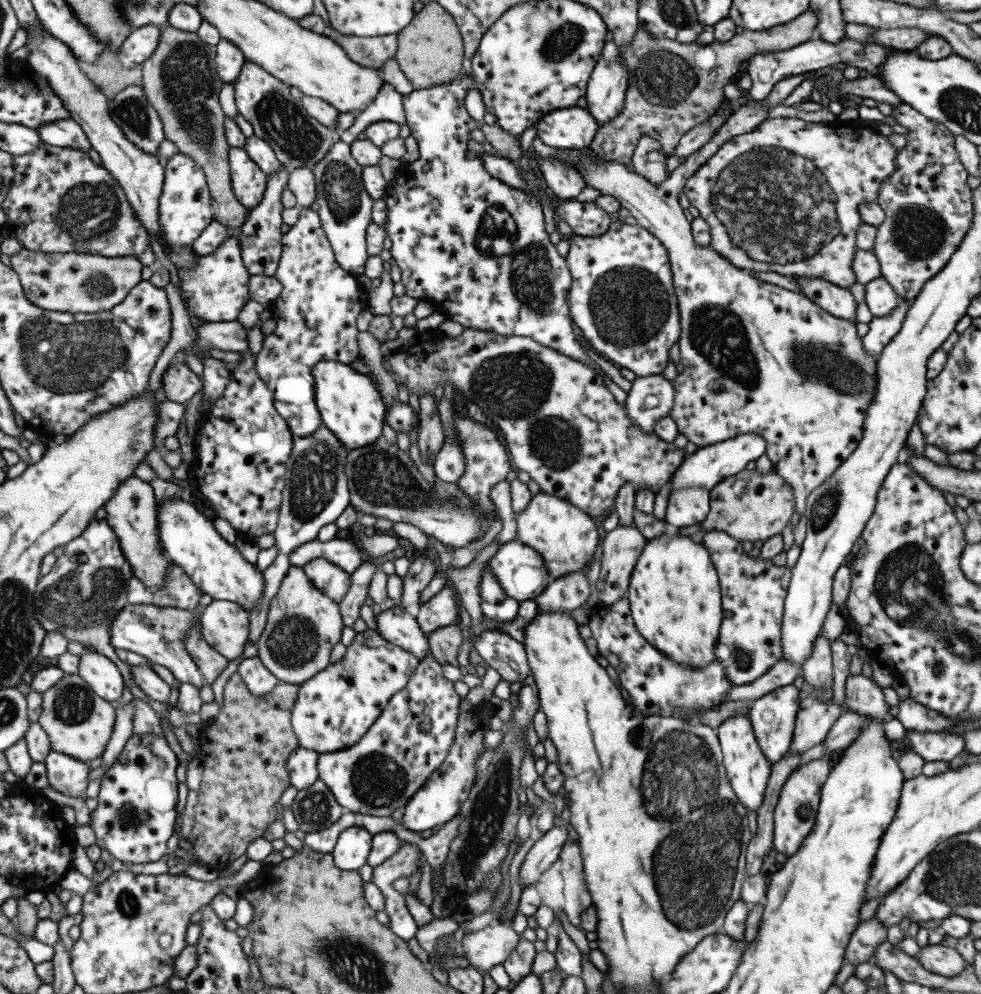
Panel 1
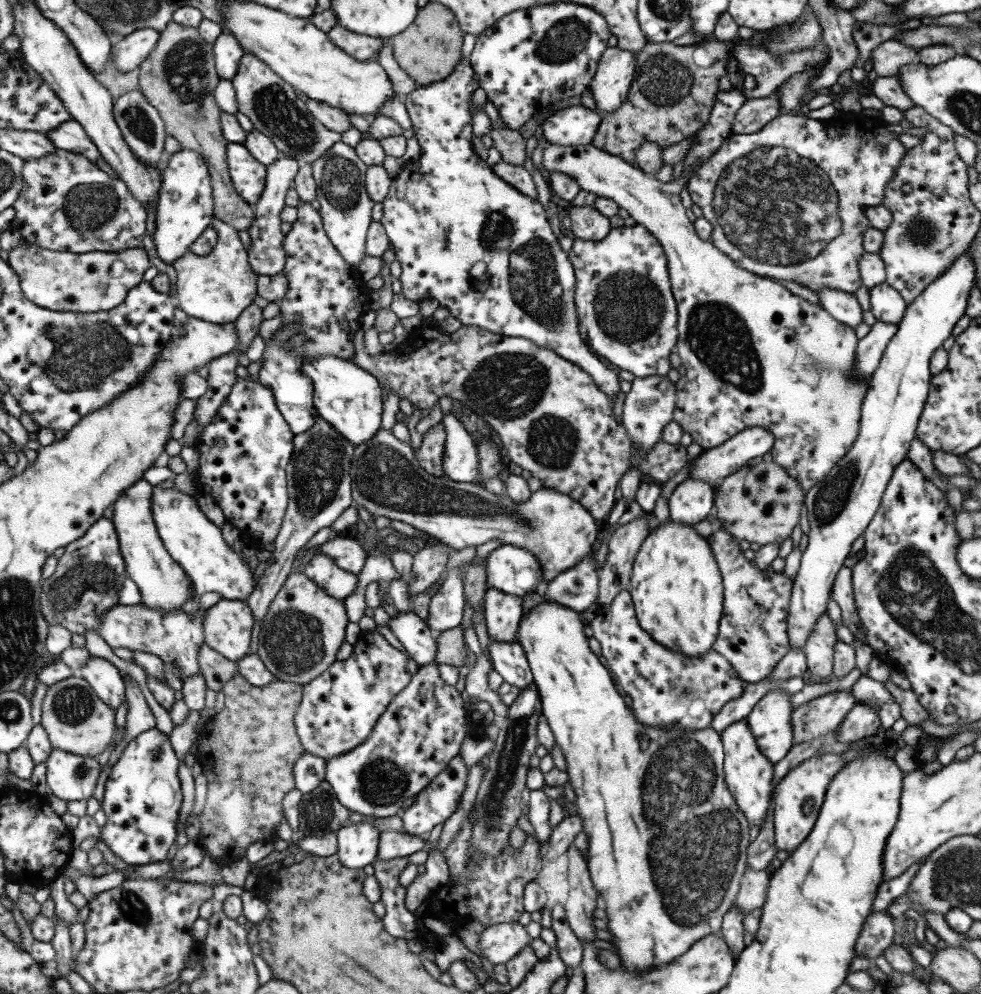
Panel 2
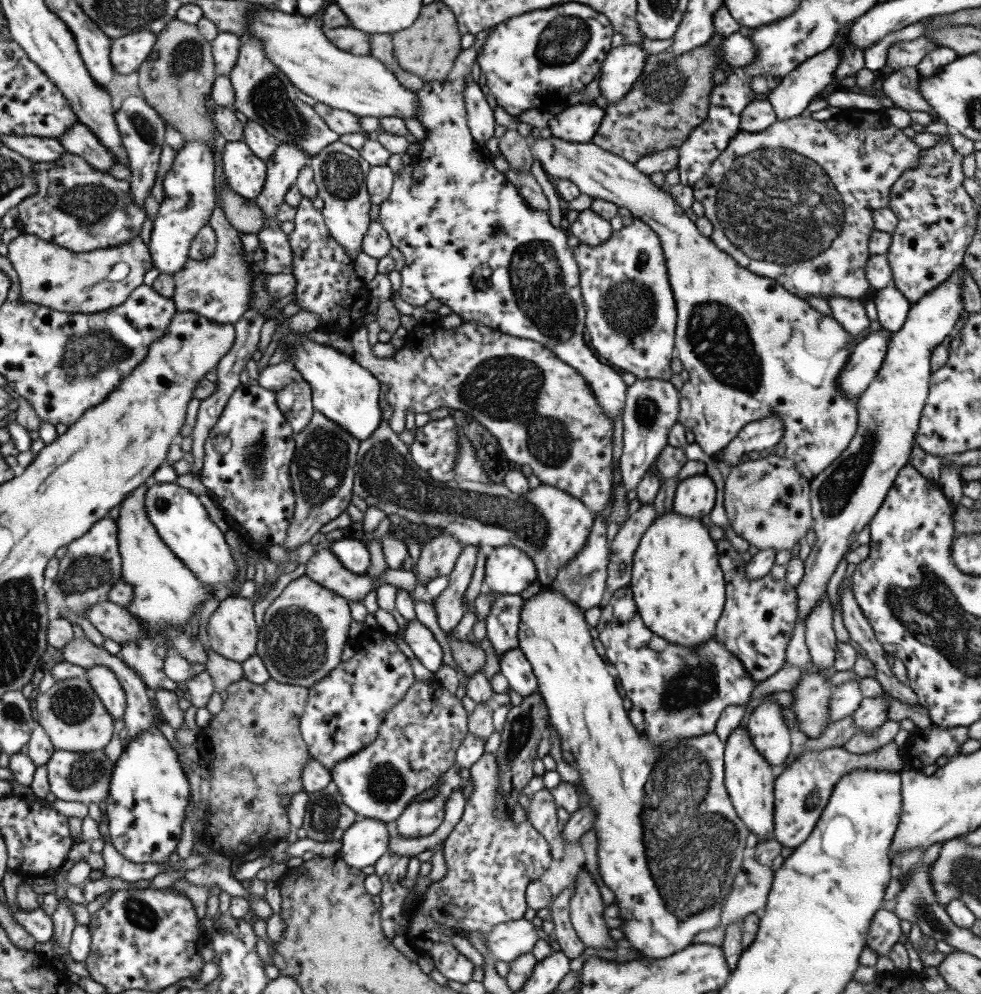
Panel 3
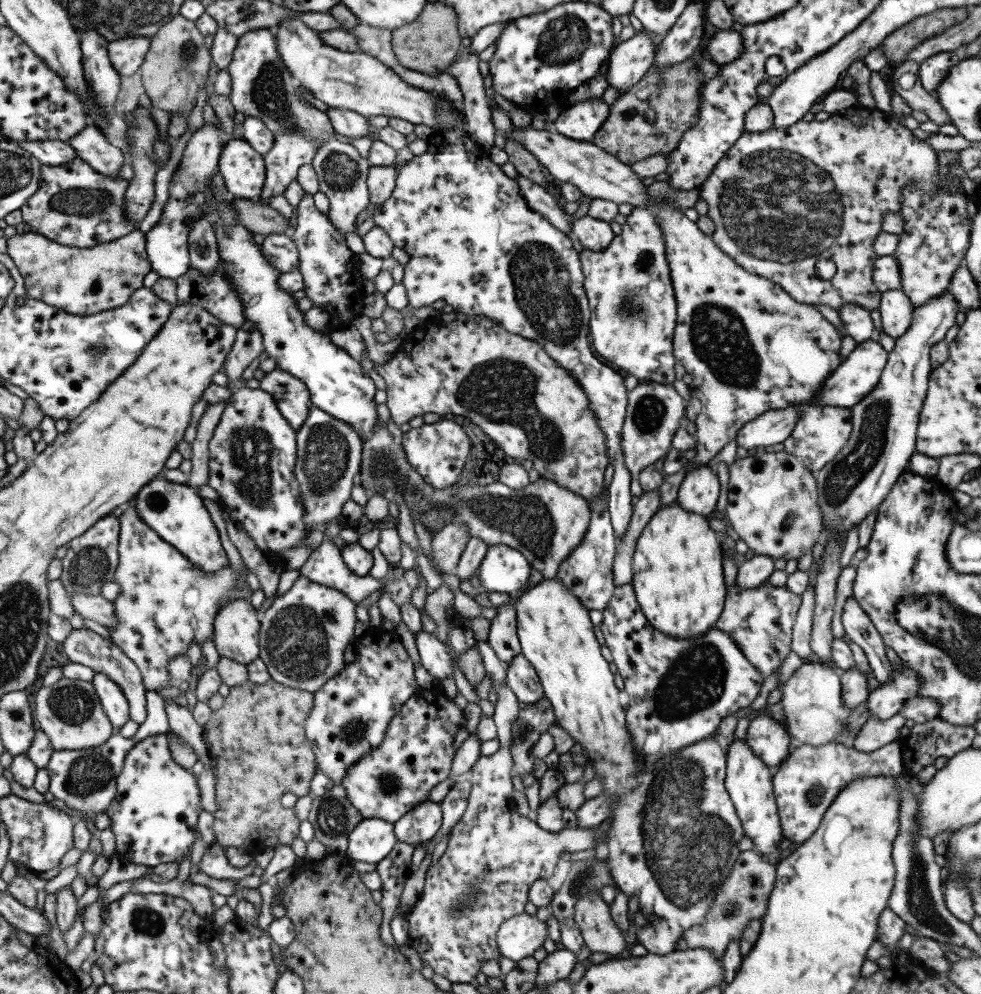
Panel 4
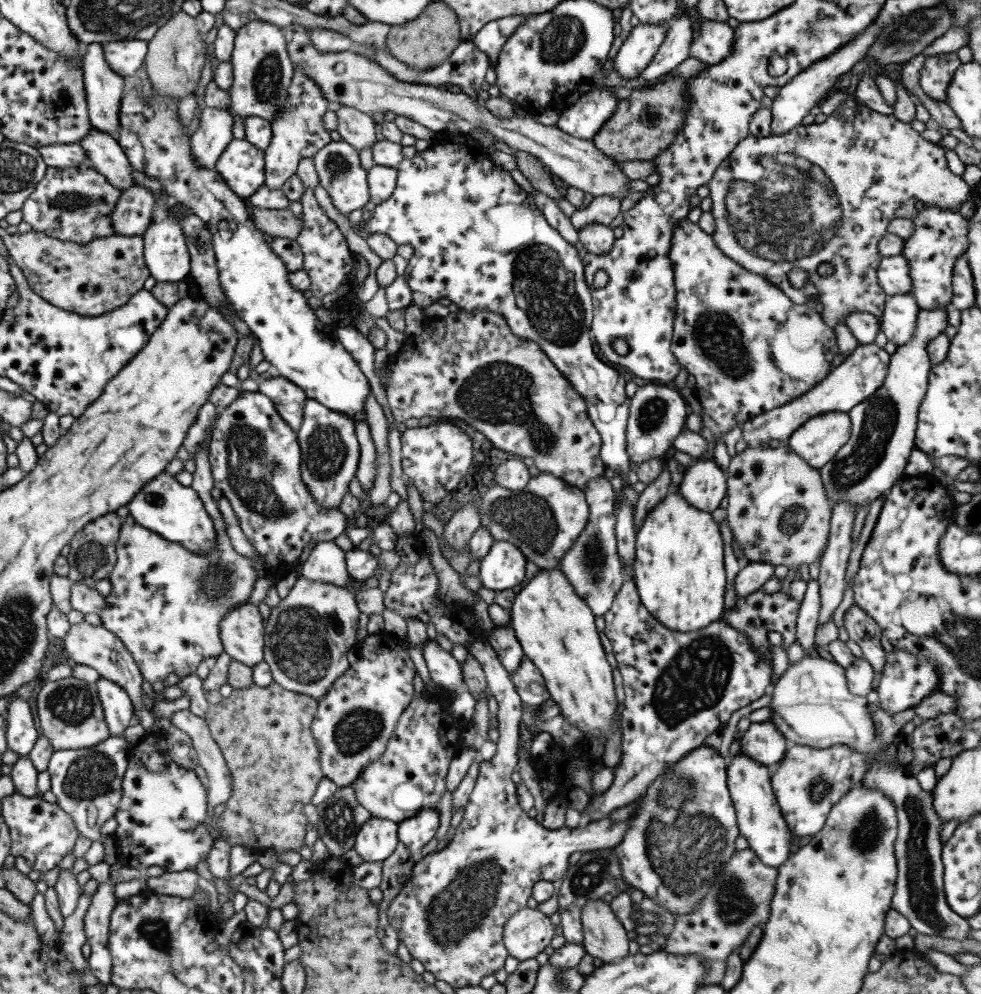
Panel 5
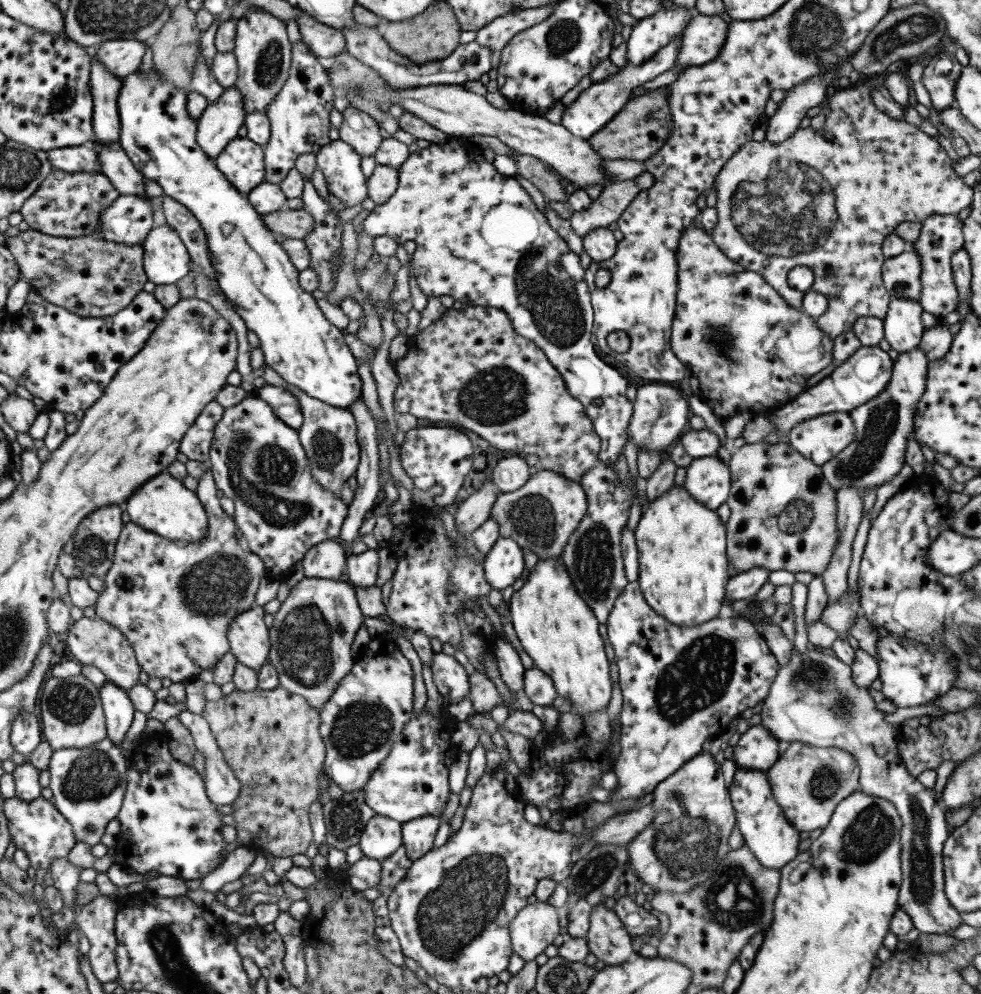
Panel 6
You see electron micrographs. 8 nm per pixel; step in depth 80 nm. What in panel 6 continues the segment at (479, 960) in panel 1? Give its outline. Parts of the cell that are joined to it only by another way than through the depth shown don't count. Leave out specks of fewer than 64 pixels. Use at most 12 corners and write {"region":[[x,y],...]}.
{"region":[[548,902],[509,922],[512,954],[533,961],[559,935]]}

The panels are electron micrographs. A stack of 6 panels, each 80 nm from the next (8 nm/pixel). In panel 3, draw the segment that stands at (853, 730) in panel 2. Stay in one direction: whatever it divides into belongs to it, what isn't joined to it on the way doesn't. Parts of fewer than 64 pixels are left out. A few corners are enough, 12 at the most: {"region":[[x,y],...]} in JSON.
{"region":[[890,694],[862,698],[850,714],[856,731],[869,732],[886,721]]}

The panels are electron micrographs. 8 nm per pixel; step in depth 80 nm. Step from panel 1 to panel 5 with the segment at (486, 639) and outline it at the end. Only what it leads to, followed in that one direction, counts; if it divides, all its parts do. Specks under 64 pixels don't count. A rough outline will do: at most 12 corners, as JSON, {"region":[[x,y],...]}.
{"region":[[520,660],[510,680],[522,703],[550,698],[541,674]]}

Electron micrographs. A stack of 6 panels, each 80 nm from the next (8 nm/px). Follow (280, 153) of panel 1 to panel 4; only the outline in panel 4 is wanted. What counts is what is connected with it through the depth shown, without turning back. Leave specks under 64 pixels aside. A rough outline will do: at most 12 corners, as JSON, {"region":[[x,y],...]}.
{"region":[[273,33],[238,37],[226,67],[234,112],[274,135],[325,144],[328,116],[297,98]]}

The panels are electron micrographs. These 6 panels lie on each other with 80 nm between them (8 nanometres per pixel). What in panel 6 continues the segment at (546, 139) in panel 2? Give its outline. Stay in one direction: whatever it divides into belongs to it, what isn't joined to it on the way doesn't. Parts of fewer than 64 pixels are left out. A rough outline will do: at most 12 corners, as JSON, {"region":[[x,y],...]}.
{"region":[[682,32],[645,63],[619,67],[564,107],[560,125],[588,139],[669,70]]}

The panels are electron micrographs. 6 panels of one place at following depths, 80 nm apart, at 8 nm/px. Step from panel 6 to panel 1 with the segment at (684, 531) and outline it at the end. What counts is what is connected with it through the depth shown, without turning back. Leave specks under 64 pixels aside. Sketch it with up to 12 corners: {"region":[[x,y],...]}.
{"region":[[699,539],[646,541],[625,597],[673,662],[716,660],[717,573]]}

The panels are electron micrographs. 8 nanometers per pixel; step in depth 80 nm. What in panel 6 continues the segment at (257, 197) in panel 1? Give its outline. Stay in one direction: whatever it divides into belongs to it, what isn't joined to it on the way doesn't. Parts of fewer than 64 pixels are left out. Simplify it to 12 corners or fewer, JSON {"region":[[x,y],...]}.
{"region":[[235,137],[214,157],[247,195],[264,180],[262,145]]}

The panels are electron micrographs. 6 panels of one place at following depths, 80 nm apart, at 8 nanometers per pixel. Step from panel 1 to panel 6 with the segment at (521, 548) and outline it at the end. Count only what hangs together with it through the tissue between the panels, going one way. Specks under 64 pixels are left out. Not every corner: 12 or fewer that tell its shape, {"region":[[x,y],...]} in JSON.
{"region":[[499,537],[484,554],[492,589],[511,586],[523,572],[523,554]]}

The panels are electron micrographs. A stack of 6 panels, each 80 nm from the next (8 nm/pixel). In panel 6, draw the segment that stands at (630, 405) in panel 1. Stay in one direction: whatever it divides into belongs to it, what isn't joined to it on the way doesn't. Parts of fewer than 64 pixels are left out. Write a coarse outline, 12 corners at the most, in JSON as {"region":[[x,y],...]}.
{"region":[[666,384],[637,387],[626,434],[661,451],[685,432],[687,397]]}

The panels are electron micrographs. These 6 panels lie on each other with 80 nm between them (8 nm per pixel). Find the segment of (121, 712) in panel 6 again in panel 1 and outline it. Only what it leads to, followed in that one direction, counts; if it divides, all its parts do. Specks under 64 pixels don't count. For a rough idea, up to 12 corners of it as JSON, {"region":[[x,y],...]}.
{"region":[[95,651],[78,656],[76,673],[103,700],[115,704],[123,676]]}

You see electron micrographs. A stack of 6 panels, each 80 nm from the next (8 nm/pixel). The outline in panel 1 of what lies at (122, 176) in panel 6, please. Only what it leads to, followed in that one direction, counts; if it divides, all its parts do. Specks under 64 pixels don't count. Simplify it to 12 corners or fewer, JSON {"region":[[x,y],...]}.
{"region":[[71,118],[36,128],[40,141],[86,152],[91,147]]}

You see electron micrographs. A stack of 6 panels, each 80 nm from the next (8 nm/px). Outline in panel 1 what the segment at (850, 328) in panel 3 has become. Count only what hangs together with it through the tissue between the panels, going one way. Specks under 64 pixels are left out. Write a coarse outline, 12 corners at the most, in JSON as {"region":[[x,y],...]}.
{"region":[[788,277],[819,308],[856,323],[848,289],[820,278]]}

